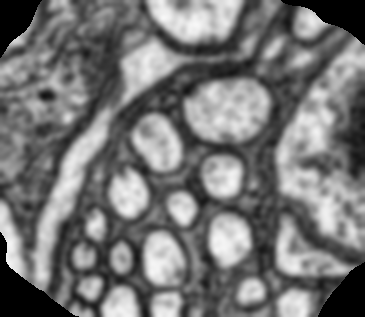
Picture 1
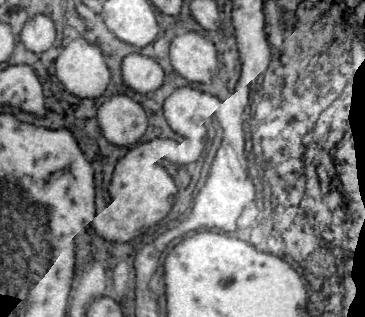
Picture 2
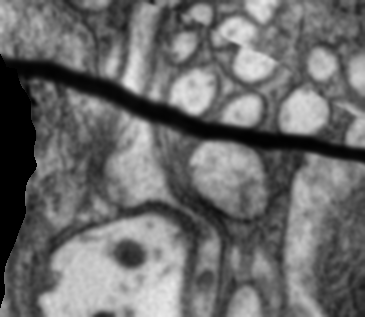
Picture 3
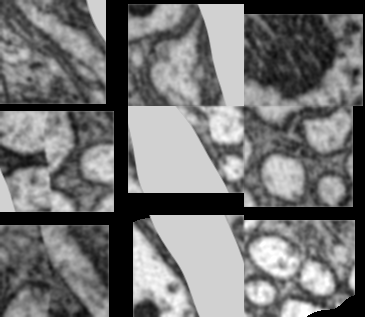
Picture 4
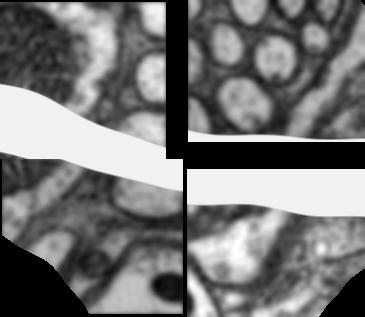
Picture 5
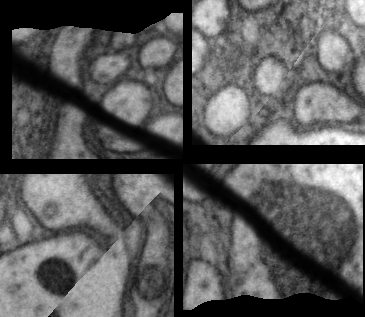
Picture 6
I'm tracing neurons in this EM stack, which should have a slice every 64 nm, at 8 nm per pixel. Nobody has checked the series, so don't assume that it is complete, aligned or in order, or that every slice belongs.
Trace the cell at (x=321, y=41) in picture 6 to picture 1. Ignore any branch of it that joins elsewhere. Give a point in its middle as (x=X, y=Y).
(x=296, y=305)

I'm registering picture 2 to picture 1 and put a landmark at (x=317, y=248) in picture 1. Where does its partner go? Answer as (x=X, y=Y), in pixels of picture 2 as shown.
(x=2, y=107)

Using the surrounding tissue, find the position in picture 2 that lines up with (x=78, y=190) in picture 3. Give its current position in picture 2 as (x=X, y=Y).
(x=285, y=221)

